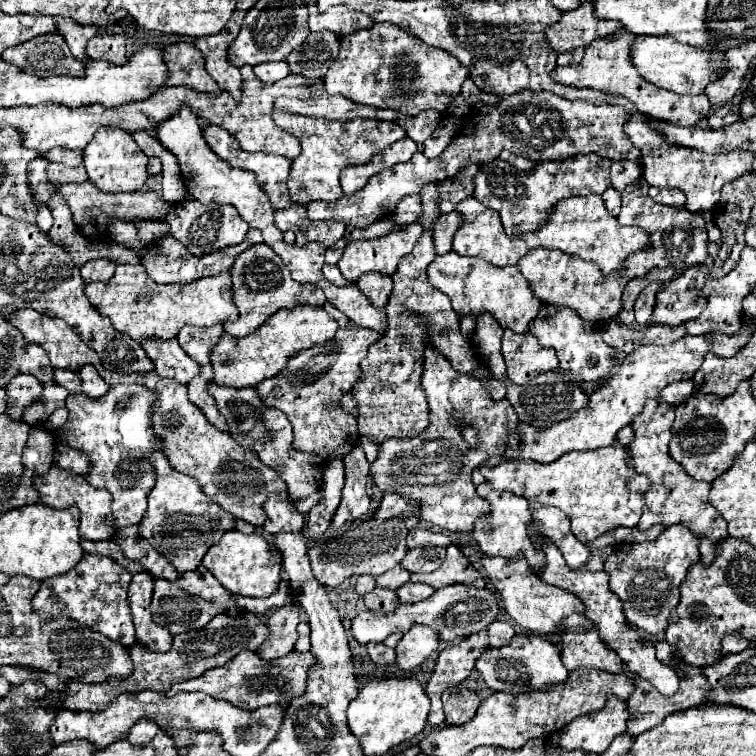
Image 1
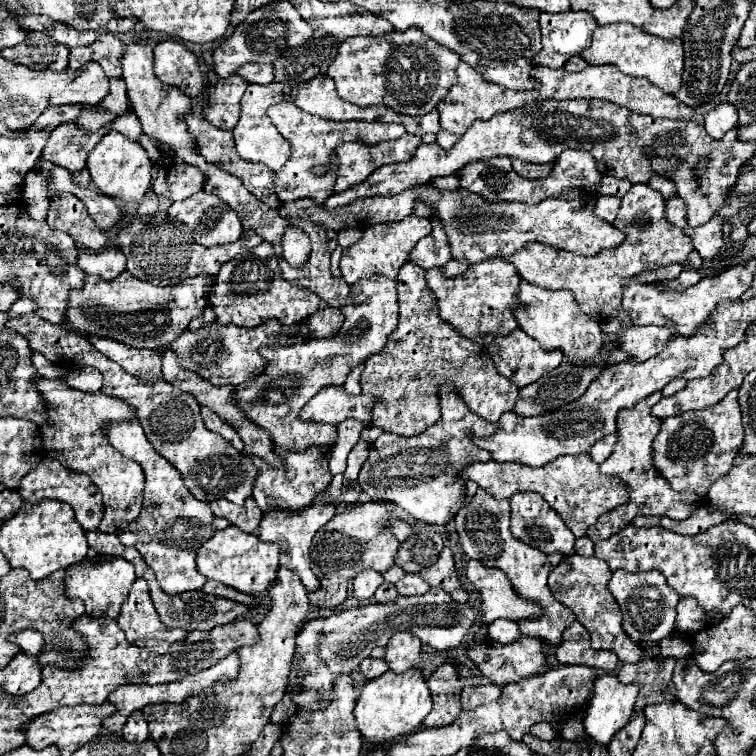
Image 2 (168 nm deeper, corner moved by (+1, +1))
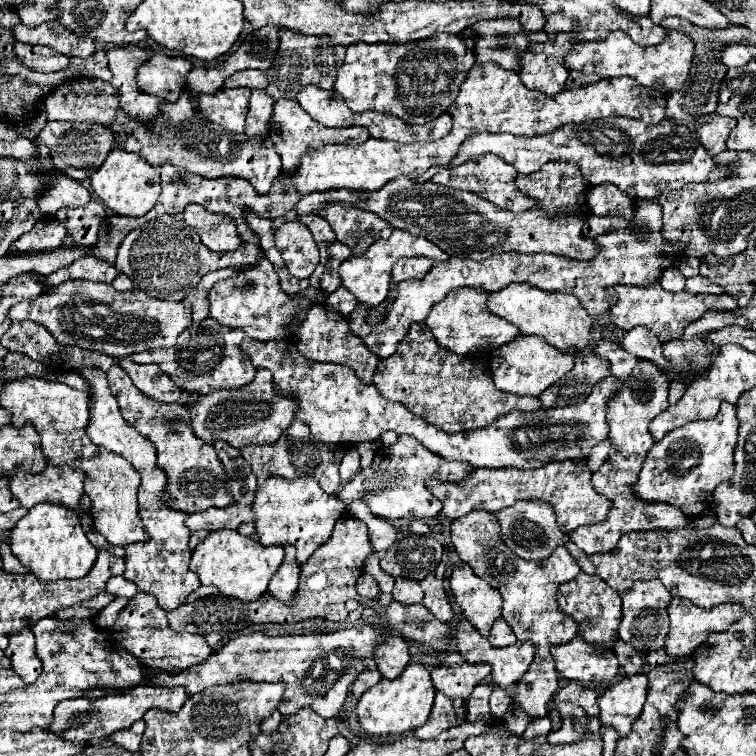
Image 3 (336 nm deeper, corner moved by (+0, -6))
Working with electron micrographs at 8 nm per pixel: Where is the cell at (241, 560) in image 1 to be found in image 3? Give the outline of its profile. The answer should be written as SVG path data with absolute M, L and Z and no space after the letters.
M230 529L212 531L194 551L190 569L200 577L202 585L214 585L224 595L252 603L266 593L266 587L284 559L282 547L264 547L254 537L244 537Z

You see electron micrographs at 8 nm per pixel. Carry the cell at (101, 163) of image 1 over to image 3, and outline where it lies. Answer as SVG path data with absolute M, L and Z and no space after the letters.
M114 149L108 153L106 161L100 165L96 173L90 177L90 187L94 195L116 215L142 217L146 215L160 195L160 173L152 167L144 157L136 153L128 153L124 149Z

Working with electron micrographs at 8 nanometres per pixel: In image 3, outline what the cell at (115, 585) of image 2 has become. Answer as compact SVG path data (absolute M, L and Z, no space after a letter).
M114 575L112 579L108 579L104 593L112 595L112 597L134 597L138 593L138 587L134 583L128 583L128 579L124 579L122 575Z

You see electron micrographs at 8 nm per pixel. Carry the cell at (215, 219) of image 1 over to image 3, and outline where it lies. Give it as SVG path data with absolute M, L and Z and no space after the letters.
M190 203L184 209L184 221L196 229L202 243L212 251L234 251L240 247L242 239L236 231L236 223L228 215L216 215L204 211L198 203Z

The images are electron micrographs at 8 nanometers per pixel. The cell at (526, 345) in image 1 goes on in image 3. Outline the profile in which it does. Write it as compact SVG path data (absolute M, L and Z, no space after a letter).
M522 335L512 339L510 343L504 343L504 347L498 347L494 351L494 357L490 359L490 367L496 389L516 395L540 395L540 391L548 389L554 381L558 381L574 367L574 357L552 347L541 336Z

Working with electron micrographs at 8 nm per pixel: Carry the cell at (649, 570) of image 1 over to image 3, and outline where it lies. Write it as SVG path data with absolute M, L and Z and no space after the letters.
M640 581L634 583L632 589L624 591L622 597L622 623L618 629L618 635L624 643L632 645L636 651L640 651L642 655L664 647L664 639L668 635L668 603L672 601L672 595L668 593L668 589L658 581Z

